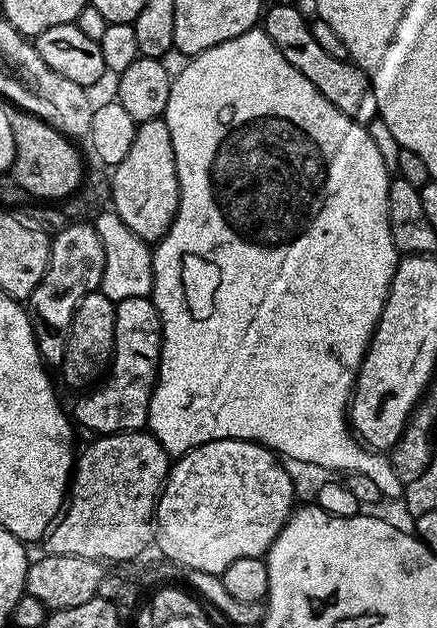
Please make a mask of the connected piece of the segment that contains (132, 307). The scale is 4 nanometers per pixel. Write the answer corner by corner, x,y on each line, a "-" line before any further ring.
142,296
118,301
115,306
115,351
111,357
109,375
106,377
107,384
100,383
94,391
87,394
92,394
92,396
76,402
75,416
73,412
74,423
76,425
84,424
89,431
95,432
91,434
133,432
146,429
151,391
155,389
155,381
159,378
159,355
162,349
163,323
159,321
159,312
155,308
154,299

